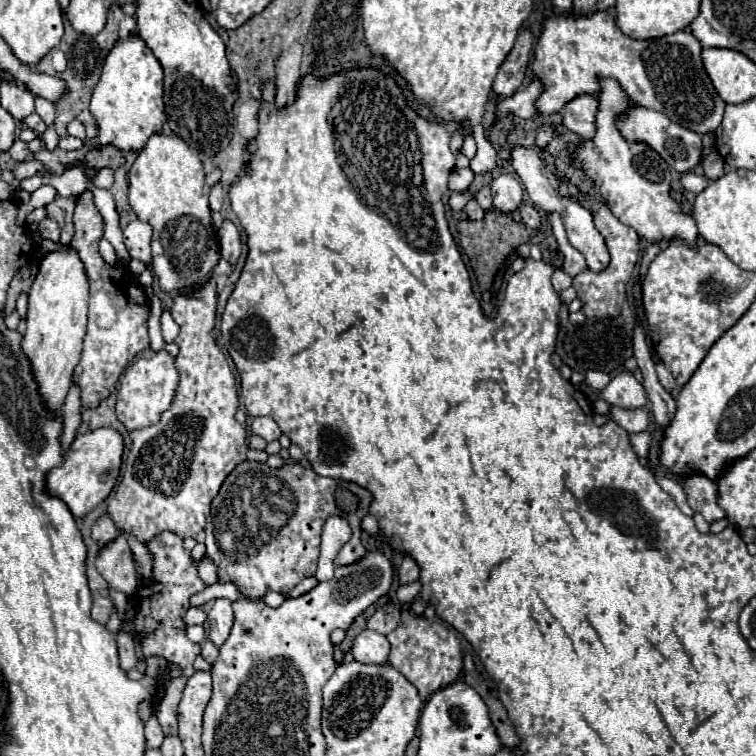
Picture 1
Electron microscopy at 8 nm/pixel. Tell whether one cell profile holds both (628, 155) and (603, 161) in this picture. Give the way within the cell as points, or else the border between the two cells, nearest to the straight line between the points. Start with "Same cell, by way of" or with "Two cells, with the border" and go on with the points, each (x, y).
Same cell, by way of (608, 169)

